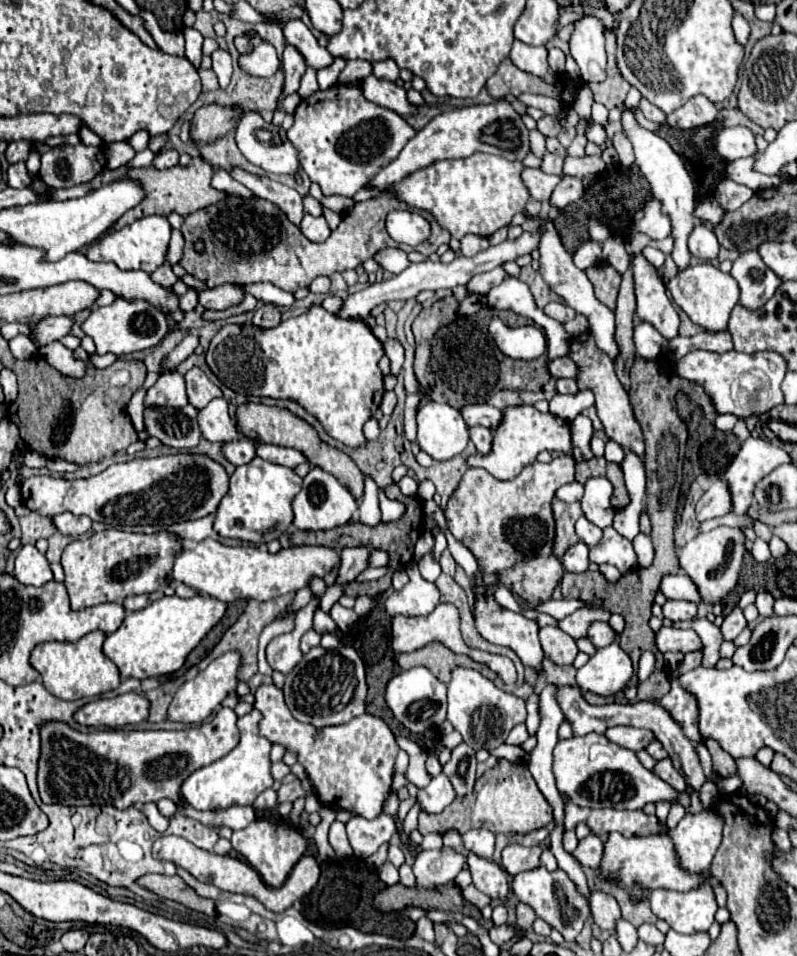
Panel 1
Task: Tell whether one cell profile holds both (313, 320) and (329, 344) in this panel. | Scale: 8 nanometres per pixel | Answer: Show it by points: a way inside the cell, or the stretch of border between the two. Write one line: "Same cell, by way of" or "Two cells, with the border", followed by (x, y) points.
Same cell, by way of (317, 333)

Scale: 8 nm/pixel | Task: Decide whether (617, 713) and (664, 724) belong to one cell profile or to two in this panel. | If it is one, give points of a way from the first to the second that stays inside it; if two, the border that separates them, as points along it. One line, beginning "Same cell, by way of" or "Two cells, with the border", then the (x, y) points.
Same cell, by way of (643, 710)

